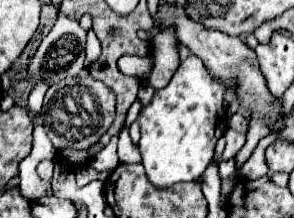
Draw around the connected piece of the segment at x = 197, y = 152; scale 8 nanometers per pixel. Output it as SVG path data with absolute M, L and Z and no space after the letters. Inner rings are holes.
M190 55L186 61L180 63L180 67L174 73L172 81L168 83L168 87L156 91L152 103L142 109L142 113L140 113L142 165L146 169L148 181L156 189L172 187L174 183L180 183L180 181L198 181L202 177L202 173L206 171L206 167L212 163L216 141L220 139L220 135L226 129L222 95L224 95L222 81L218 77L212 77L196 55Z

